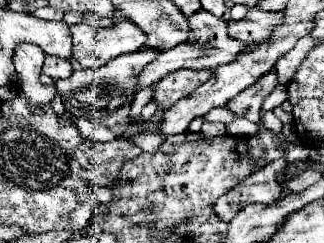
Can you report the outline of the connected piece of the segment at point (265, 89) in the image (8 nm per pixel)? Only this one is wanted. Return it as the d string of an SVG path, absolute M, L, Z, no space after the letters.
M276 71L266 73L266 77L260 77L260 81L256 81L254 85L250 85L250 89L244 89L238 97L234 97L234 101L230 101L226 107L228 111L232 111L236 117L246 117L252 123L260 123L260 109L264 99L272 93L272 89L278 85L276 79Z

